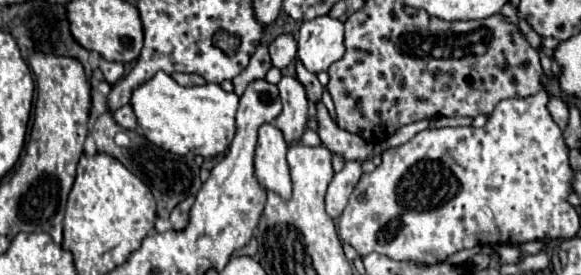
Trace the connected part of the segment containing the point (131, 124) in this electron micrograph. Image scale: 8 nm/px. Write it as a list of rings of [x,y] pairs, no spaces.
[[[127,104],[127,106],[121,106],[119,110],[115,110],[113,116],[115,116],[115,120],[117,120],[125,130],[137,130],[137,118],[135,118],[135,114],[133,114],[133,110],[131,110],[129,104]]]

